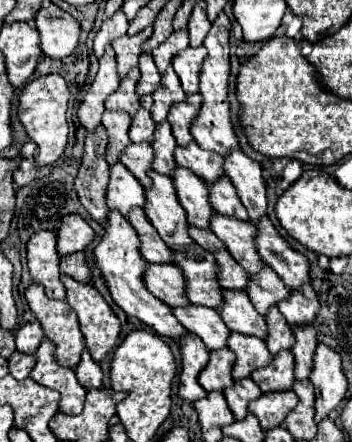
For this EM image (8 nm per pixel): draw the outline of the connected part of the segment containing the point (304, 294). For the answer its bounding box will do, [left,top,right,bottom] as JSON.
[277,284,319,326]

